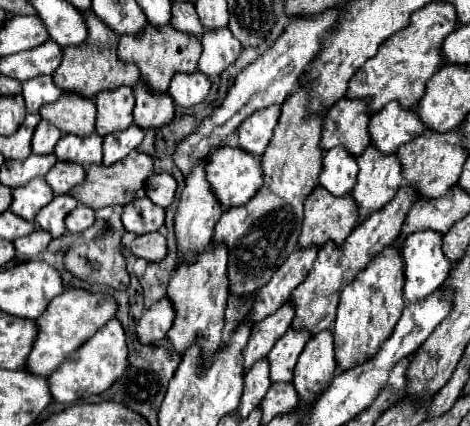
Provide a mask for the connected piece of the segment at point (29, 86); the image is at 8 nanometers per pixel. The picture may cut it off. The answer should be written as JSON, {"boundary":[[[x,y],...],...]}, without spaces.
{"boundary":[[[38,75],[38,77],[22,83],[22,95],[26,101],[26,111],[38,113],[38,109],[44,103],[54,103],[62,95],[62,91],[58,91],[58,87],[54,87],[54,81],[50,75]]]}

